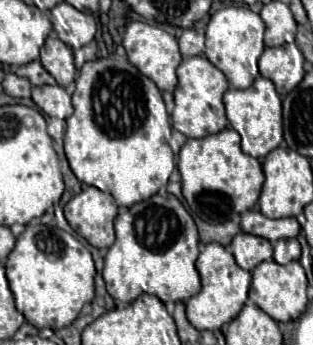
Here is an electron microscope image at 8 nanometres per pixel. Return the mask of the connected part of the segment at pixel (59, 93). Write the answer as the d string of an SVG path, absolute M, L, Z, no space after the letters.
M39 86L33 88L33 102L37 104L37 108L41 112L45 112L51 118L69 118L73 114L73 104L71 104L71 96L65 92L65 88L61 86Z

